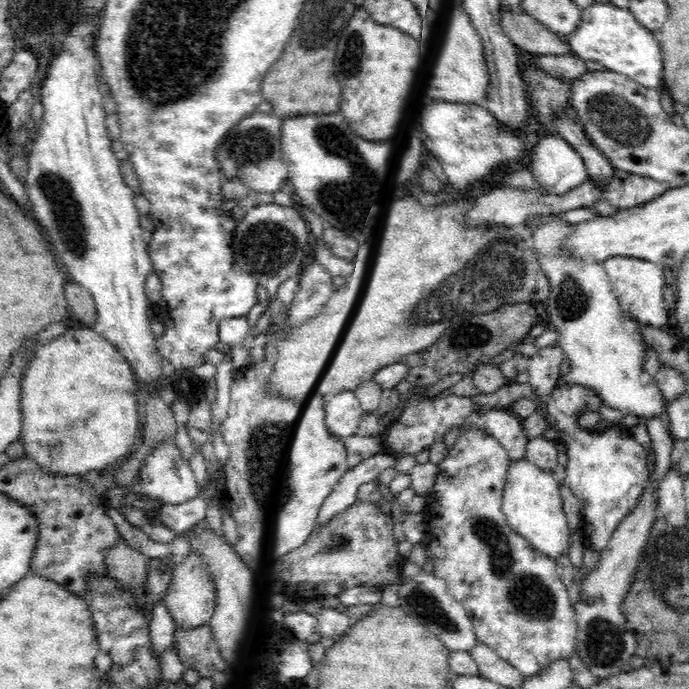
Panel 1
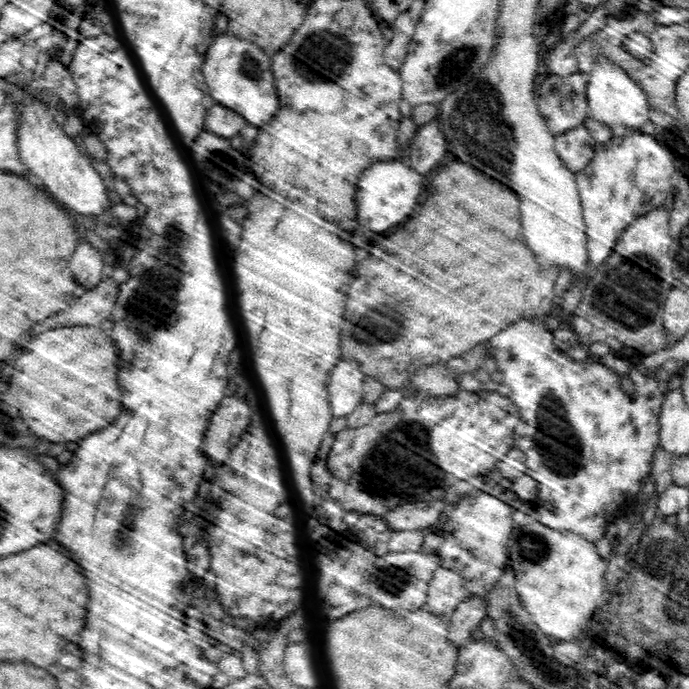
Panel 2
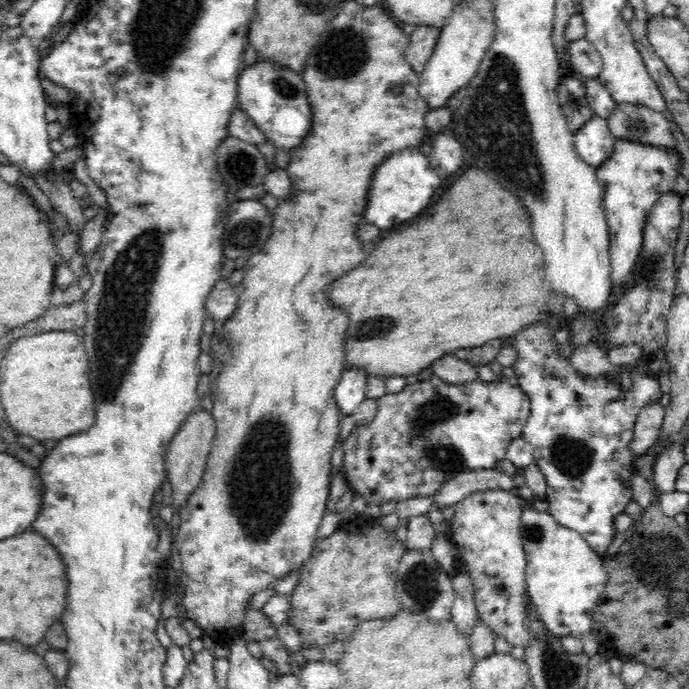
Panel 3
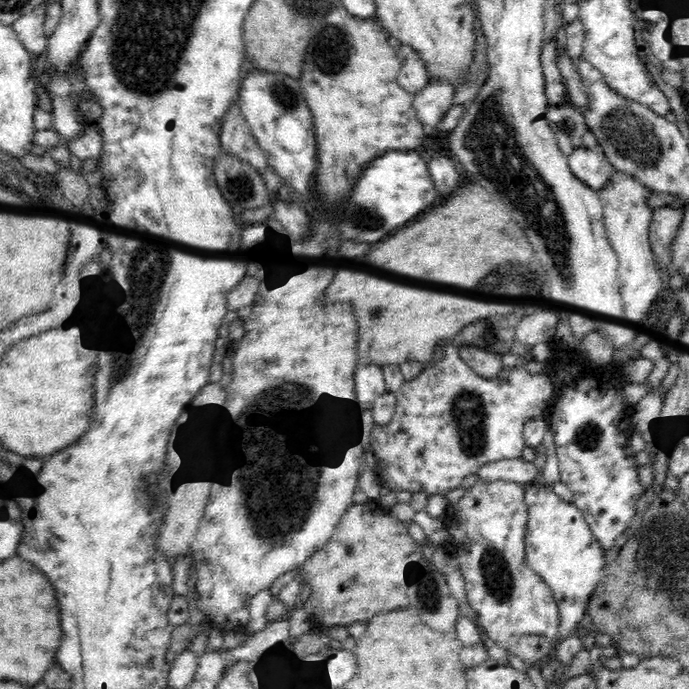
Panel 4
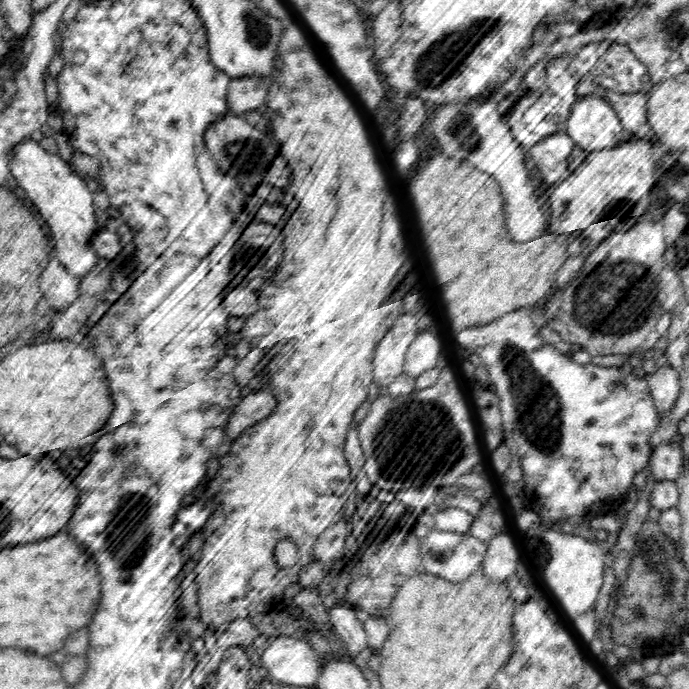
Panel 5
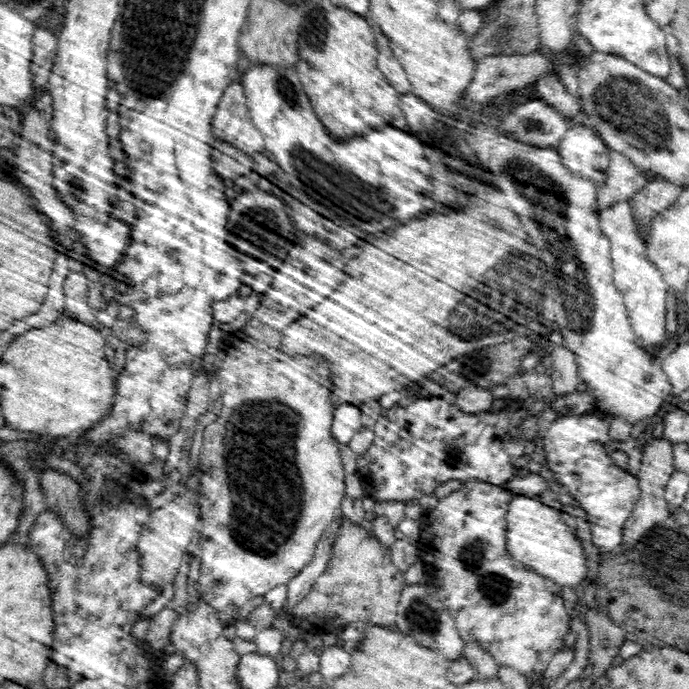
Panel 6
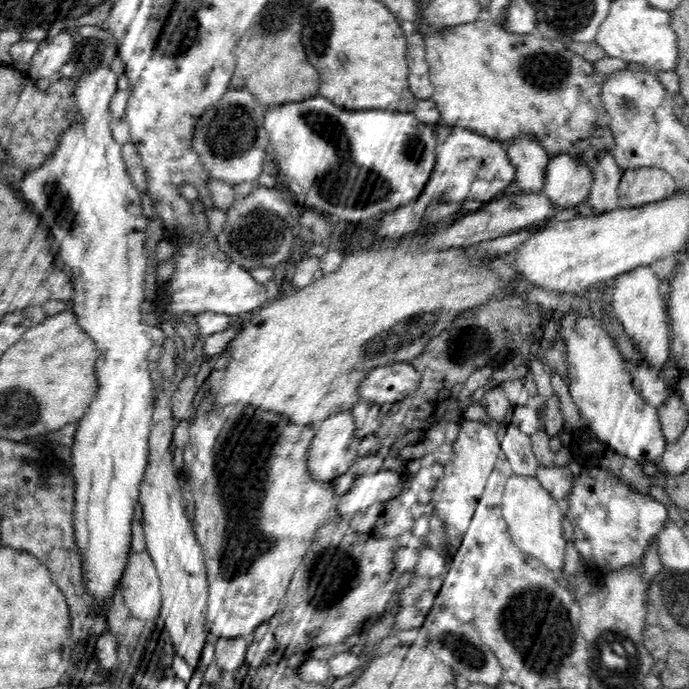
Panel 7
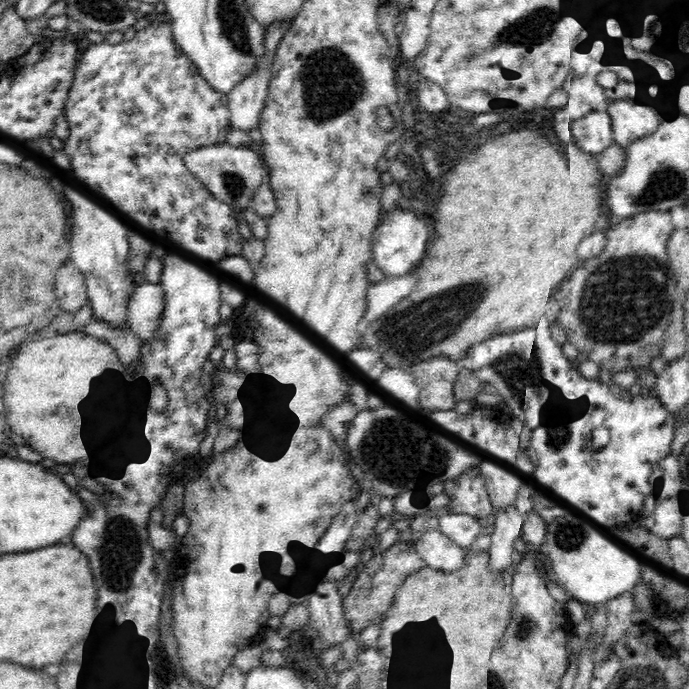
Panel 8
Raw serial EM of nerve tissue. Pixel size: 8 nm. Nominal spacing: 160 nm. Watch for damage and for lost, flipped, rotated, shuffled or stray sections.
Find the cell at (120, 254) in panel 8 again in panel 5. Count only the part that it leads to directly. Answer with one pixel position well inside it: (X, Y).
(60, 193)

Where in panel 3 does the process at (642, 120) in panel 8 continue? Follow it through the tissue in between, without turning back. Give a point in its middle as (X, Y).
(623, 74)

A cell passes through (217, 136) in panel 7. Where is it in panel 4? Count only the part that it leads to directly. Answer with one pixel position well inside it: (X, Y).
(237, 138)

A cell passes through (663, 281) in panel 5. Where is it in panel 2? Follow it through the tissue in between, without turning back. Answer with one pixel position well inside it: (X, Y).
(683, 309)

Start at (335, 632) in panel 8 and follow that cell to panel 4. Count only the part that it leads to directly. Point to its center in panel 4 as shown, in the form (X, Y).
(340, 667)

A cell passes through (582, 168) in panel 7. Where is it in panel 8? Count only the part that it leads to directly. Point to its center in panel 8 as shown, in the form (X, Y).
(593, 132)

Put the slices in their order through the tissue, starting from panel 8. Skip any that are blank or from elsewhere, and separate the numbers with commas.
8, 5, 2, 3, 4, 6, 1, 7

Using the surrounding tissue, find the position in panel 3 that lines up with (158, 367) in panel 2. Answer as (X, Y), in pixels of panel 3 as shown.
(135, 374)

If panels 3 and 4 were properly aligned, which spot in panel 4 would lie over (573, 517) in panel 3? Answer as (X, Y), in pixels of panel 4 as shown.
(581, 500)

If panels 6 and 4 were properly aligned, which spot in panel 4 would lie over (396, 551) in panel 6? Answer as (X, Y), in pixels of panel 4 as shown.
(413, 539)

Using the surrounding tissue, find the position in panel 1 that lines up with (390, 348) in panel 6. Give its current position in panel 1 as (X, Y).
(383, 324)

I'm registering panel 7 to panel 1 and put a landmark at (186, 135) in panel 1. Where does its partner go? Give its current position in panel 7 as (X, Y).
(180, 115)

